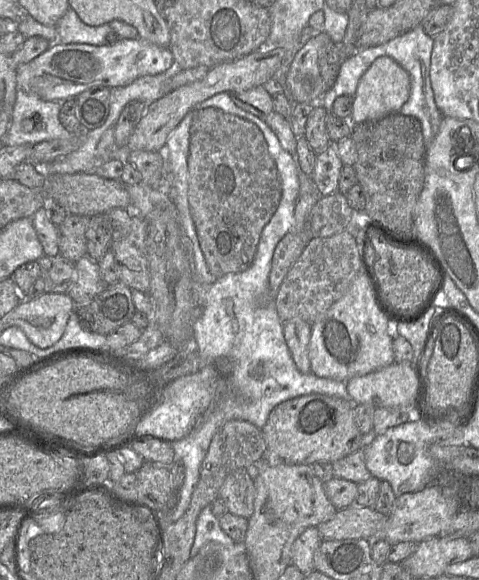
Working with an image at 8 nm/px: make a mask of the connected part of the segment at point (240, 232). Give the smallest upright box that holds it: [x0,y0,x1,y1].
[188,107,282,279]

